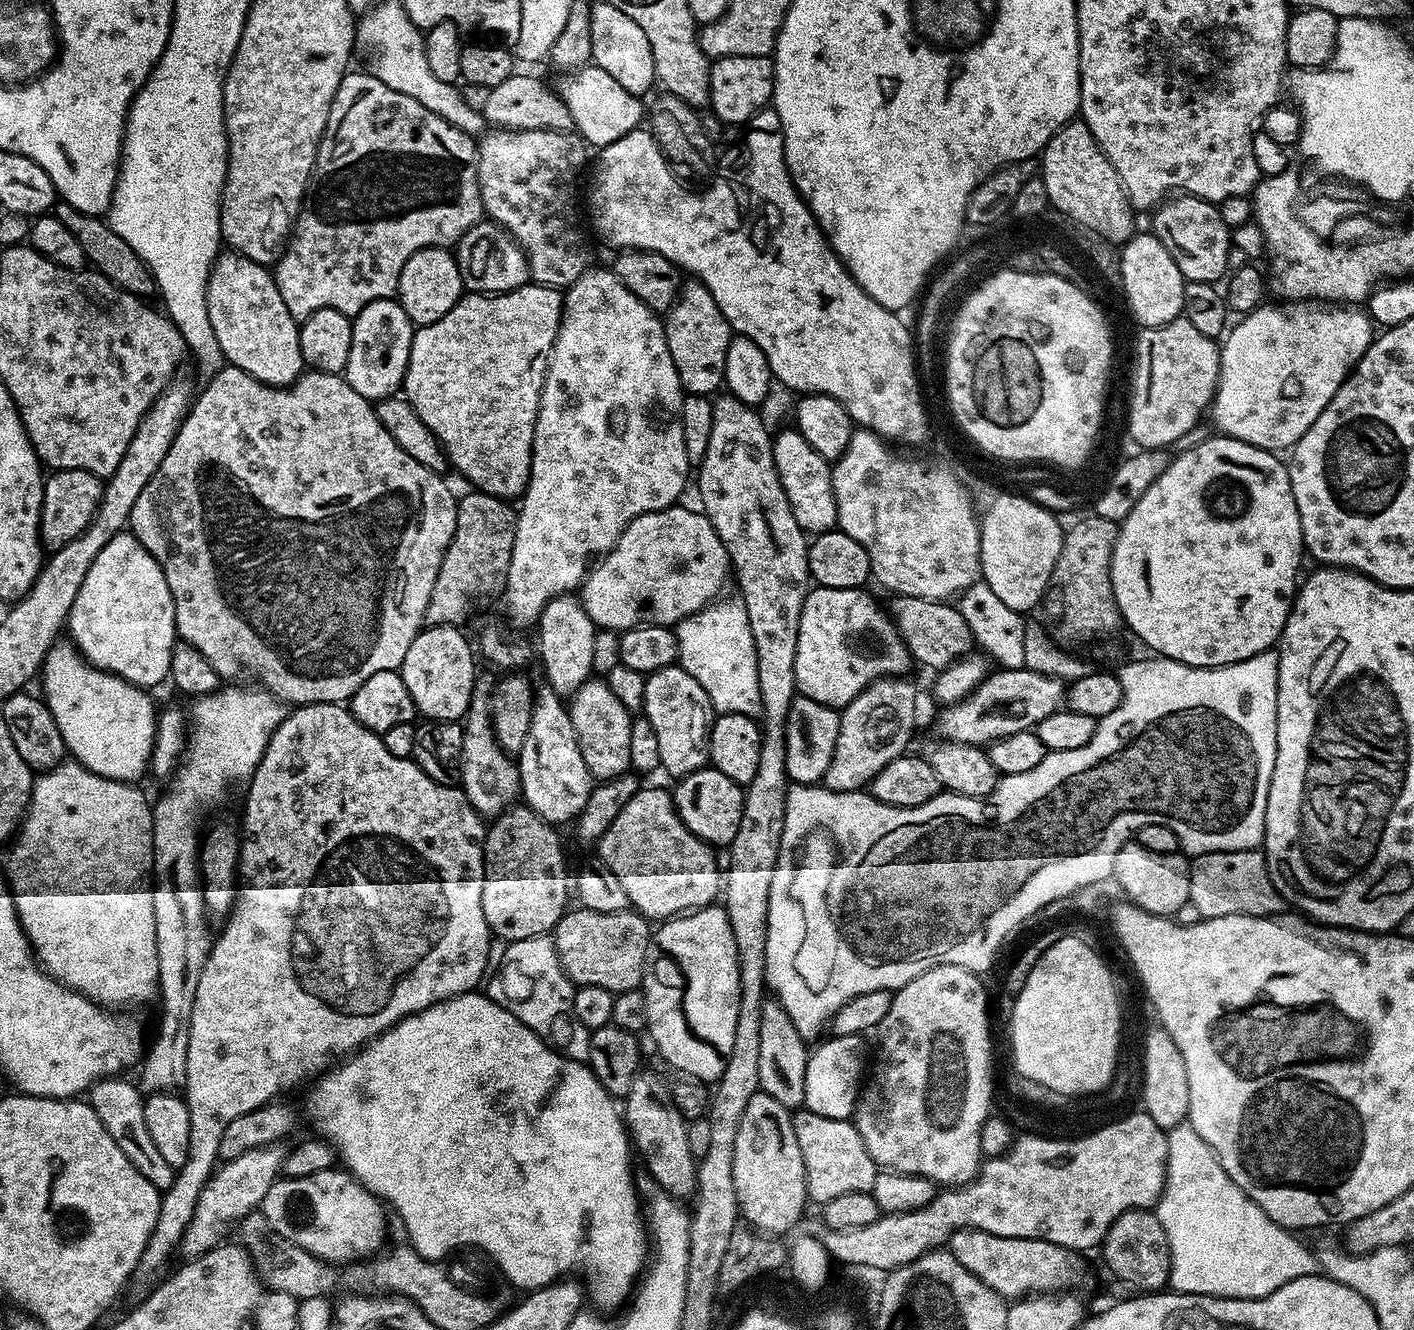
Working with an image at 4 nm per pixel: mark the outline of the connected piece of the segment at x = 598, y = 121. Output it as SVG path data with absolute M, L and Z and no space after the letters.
M588 64L568 76L570 77L564 79L558 86L558 93L570 110L579 135L589 145L613 144L641 127L640 119L643 116L645 119L646 116L645 105L644 108L640 105L641 97L630 94L630 90L623 90L622 86L606 73L606 70L595 64Z

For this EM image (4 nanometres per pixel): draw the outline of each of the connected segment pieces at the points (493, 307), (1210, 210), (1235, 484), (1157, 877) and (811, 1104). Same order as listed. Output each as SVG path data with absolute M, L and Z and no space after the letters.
M529 282L518 290L499 292L496 296L483 294L464 294L445 316L438 318L438 322L417 327L412 333L412 345L410 346L410 358L406 366L406 374L402 385L403 395L414 406L418 418L426 422L426 426L432 431L449 465L452 464L472 483L473 489L485 492L491 496L499 496L501 500L509 502L523 497L528 489L530 478L530 466L532 465L532 443L534 442L534 430L536 429L536 415L540 409L540 395L544 379L548 373L548 359L552 356L552 347L556 341L556 335L560 329L560 313L562 311L562 292L558 288L547 288L544 284Z
M1180 194L1175 198L1165 199L1151 213L1151 216L1151 235L1157 236L1162 246L1170 249L1174 262L1178 262L1178 270L1184 275L1185 281L1216 284L1225 279L1229 271L1228 252L1234 245L1232 233L1228 224L1222 222L1222 214L1217 205L1197 196Z
M1215 435L1201 444L1194 445L1193 448L1186 449L1180 457L1176 456L1163 474L1137 499L1137 504L1128 516L1118 524L1110 562L1114 598L1118 602L1120 619L1126 628L1146 647L1153 648L1156 651L1153 653L1166 660L1177 660L1191 668L1225 668L1228 664L1249 660L1254 658L1254 654L1269 651L1279 641L1298 591L1298 577L1301 575L1300 555L1303 557L1306 552L1298 506L1290 490L1287 463L1283 459L1280 461L1275 451L1247 444L1232 436Z
M1129 842L1118 850L1114 857L1114 870L1111 879L1125 892L1127 899L1142 910L1155 916L1175 917L1190 904L1190 874L1192 865L1187 855L1180 852L1170 854L1154 854L1154 850L1146 850L1146 846Z
M832 1036L825 1044L811 1049L806 1066L806 1098L803 1102L807 1111L822 1114L822 1118L839 1120L847 1120L855 1113L856 1101L866 1076L864 1042L859 1036Z

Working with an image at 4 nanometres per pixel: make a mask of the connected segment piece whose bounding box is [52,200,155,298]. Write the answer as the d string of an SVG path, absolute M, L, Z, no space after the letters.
M61 200L53 205L52 214L78 240L85 259L95 268L95 271L103 274L124 292L133 293L141 298L148 298L148 295L155 293L155 280L152 272L145 266L144 260L138 258L138 254L135 254L134 250L119 238L101 217L82 214L81 211L74 210L72 206Z

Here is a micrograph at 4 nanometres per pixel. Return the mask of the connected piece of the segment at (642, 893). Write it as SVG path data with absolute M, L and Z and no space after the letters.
M648 786L641 787L638 794L634 794L634 798L630 798L630 802L626 802L626 806L622 806L622 810L618 814L618 818L614 818L614 822L606 830L604 837L598 842L598 859L605 864L614 874L614 878L618 878L618 883L621 884L622 890L626 890L626 898L629 905L635 911L639 912L641 916L647 918L652 922L663 922L673 916L687 914L698 908L707 908L717 903L718 897L722 892L722 868L716 865L716 856L713 845L705 844L704 841L699 840L697 836L682 822L680 813L677 812L674 803L674 796L671 791L668 792L664 788L648 788Z

